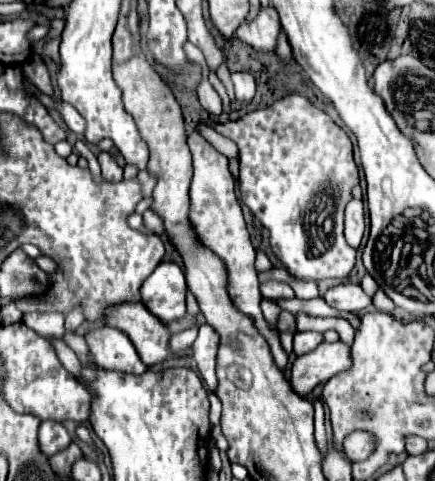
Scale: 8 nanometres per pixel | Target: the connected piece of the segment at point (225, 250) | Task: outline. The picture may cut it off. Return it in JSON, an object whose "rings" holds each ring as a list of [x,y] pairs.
{"rings":[[[188,132],[186,134],[186,142],[188,148],[192,152],[194,158],[194,178],[192,178],[192,198],[190,198],[190,222],[194,224],[200,242],[204,246],[208,246],[214,254],[218,254],[228,268],[228,292],[234,300],[234,304],[248,316],[252,316],[256,320],[256,328],[260,330],[260,334],[268,340],[272,356],[276,366],[282,370],[288,364],[288,356],[280,346],[280,338],[278,334],[268,326],[268,322],[264,320],[262,312],[260,312],[260,282],[256,278],[256,268],[254,268],[254,258],[256,258],[256,250],[252,246],[244,216],[242,216],[242,208],[240,202],[236,198],[234,192],[234,178],[228,170],[228,158],[222,156],[218,150],[214,150],[198,132]]]}

